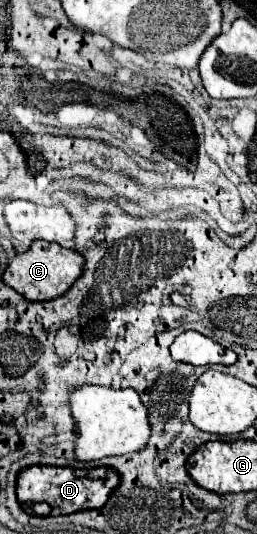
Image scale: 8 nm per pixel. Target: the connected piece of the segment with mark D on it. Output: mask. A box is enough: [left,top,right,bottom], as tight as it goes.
[18,465,120,515]

